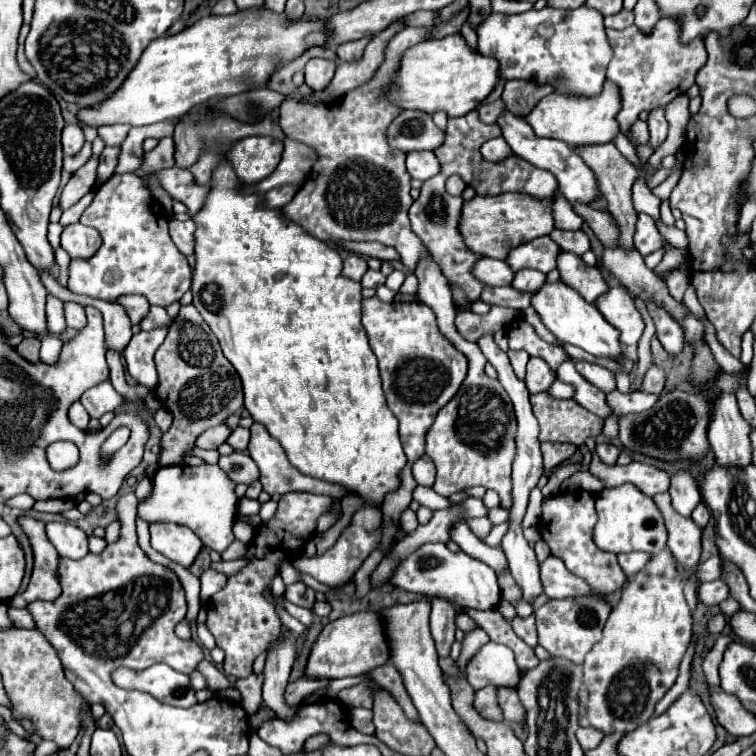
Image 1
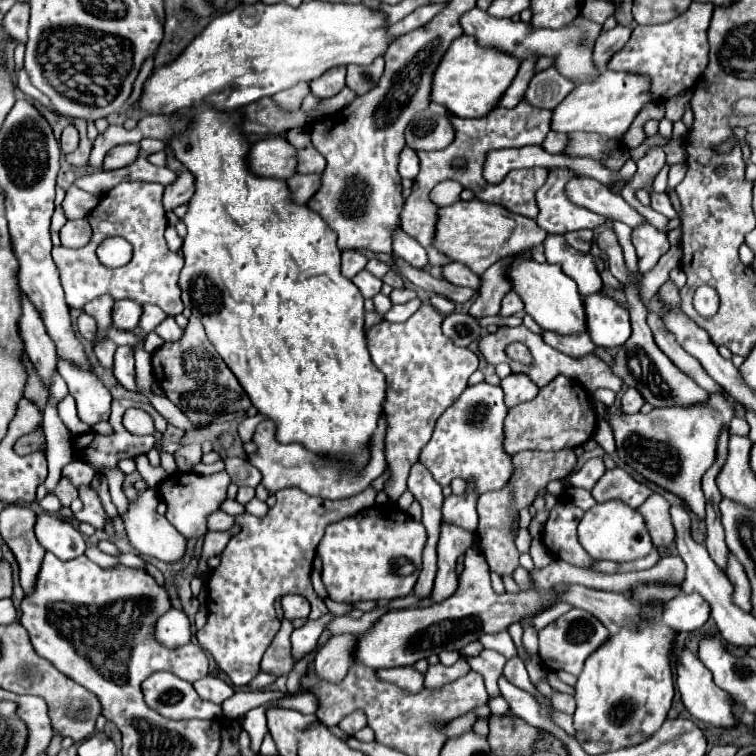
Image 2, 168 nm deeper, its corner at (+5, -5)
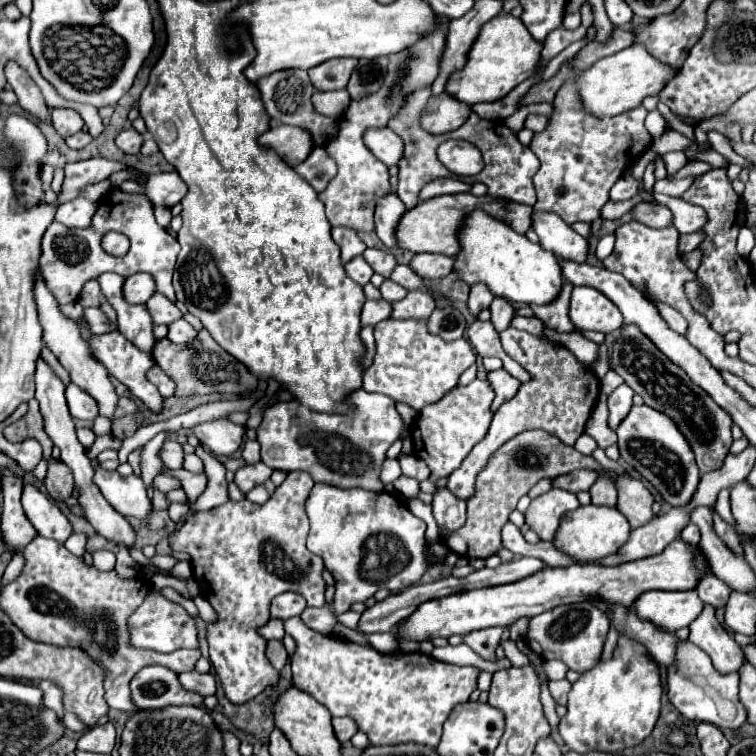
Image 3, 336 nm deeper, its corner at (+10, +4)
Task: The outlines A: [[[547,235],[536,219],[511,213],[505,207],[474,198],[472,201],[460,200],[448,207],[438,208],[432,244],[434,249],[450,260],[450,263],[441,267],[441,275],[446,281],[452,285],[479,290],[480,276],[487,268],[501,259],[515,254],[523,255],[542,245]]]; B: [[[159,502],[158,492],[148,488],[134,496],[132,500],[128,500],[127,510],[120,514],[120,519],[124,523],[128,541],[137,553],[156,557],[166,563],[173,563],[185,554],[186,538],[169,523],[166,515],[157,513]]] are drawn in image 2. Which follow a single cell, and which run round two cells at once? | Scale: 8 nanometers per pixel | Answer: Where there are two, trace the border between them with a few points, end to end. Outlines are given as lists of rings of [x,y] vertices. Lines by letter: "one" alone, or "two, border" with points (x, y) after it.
A: two, border (450, 262), (455, 261), (465, 264), (480, 275)
B: one

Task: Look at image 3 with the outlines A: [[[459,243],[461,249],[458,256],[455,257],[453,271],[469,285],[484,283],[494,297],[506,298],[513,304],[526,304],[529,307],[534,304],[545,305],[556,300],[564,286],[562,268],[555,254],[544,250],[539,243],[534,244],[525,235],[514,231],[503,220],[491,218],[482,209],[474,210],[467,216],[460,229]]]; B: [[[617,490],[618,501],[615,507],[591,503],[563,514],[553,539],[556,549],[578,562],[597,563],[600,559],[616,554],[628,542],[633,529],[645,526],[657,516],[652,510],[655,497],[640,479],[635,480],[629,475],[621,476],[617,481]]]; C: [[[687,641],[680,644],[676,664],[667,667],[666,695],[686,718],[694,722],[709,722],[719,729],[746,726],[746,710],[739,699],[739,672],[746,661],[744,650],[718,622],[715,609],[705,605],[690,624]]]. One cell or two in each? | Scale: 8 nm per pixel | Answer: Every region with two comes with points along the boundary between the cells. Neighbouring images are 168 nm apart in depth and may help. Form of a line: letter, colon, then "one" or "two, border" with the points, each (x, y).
A: one
B: two, border (615, 506), (625, 518), (632, 529)
C: two, border (687, 641), (697, 645), (709, 658), (711, 664), (722, 674), (738, 673)

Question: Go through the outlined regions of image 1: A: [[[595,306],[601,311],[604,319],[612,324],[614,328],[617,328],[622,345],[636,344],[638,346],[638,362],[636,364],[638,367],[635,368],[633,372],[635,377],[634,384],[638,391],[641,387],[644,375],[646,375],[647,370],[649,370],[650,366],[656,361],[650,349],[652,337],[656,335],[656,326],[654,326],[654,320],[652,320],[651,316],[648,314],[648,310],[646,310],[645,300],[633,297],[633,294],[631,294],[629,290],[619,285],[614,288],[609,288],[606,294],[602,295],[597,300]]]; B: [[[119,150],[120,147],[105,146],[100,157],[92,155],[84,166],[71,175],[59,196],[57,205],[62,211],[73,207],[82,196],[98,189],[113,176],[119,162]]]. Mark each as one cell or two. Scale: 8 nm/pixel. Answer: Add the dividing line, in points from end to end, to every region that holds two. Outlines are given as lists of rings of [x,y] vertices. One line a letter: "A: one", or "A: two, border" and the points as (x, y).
A: two, border (634, 297), (633, 303), (641, 314), (644, 323), (643, 331), (639, 336), (637, 344)
B: two, border (99, 157), (95, 172), (95, 188)

